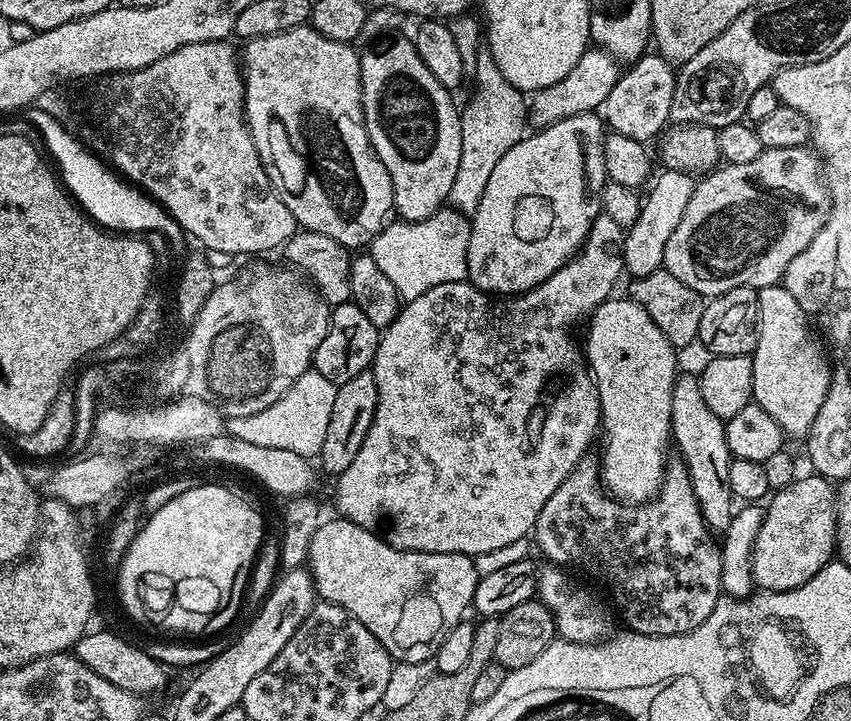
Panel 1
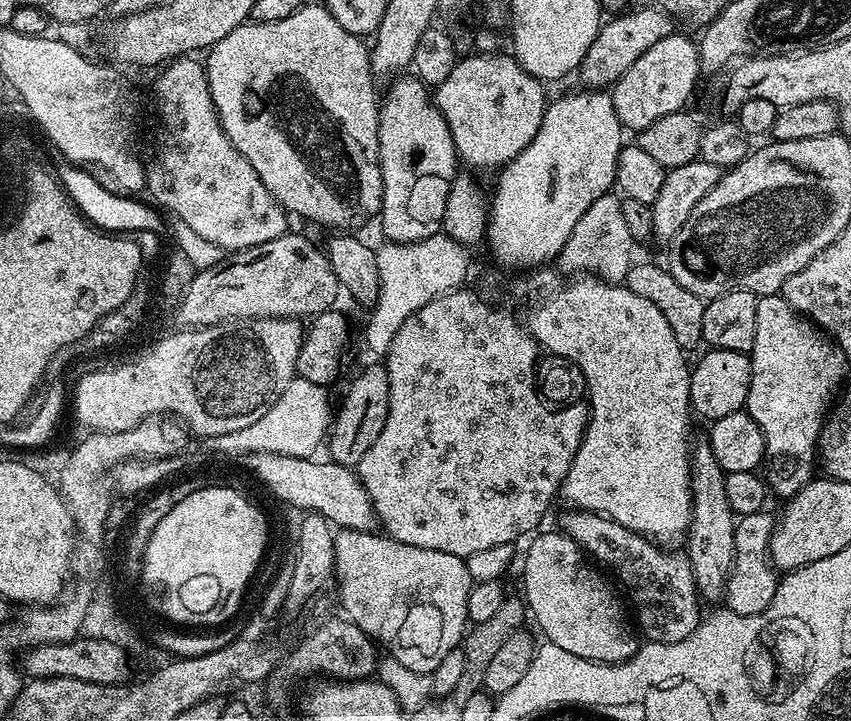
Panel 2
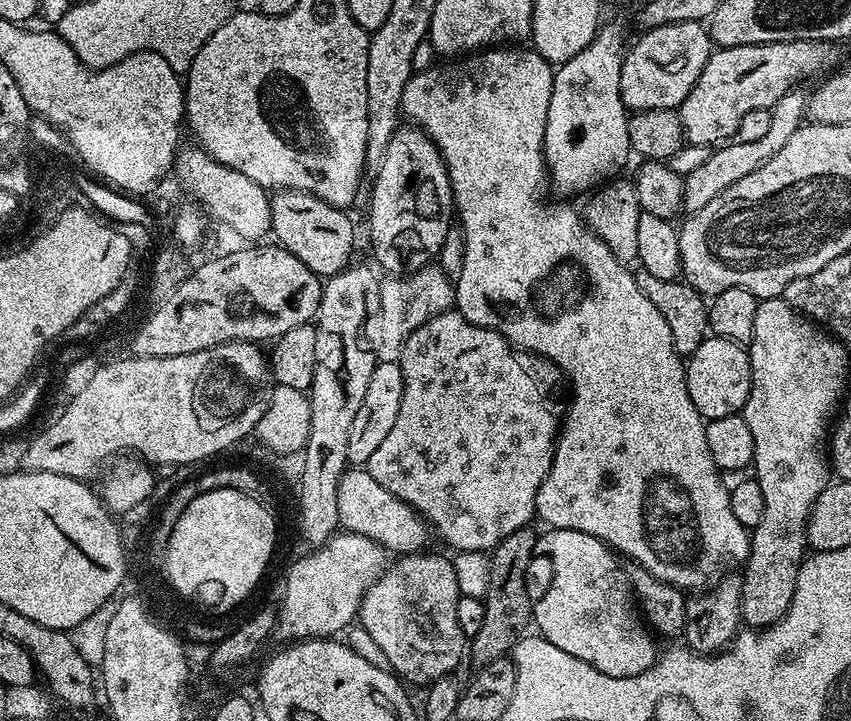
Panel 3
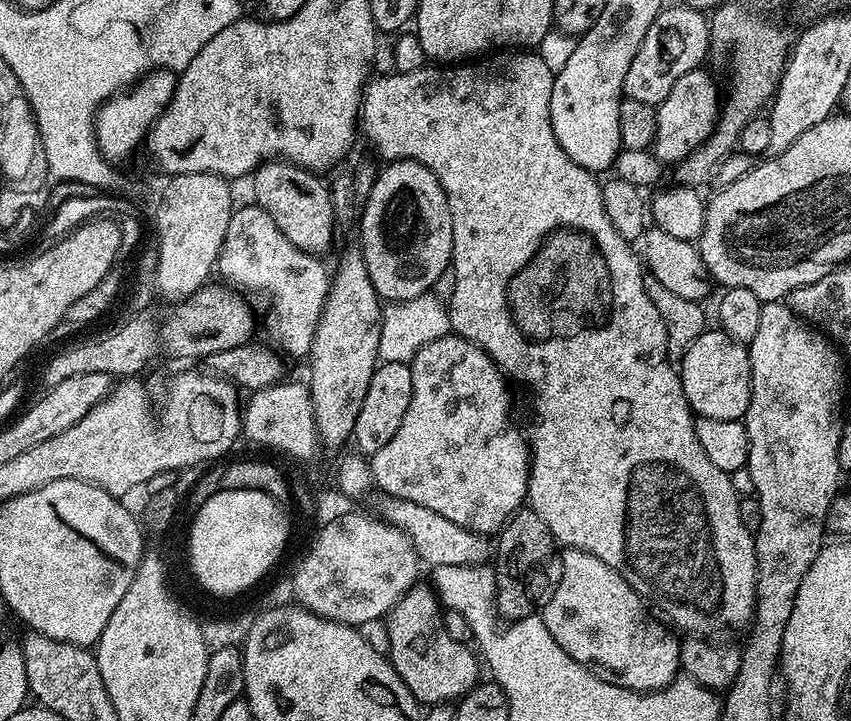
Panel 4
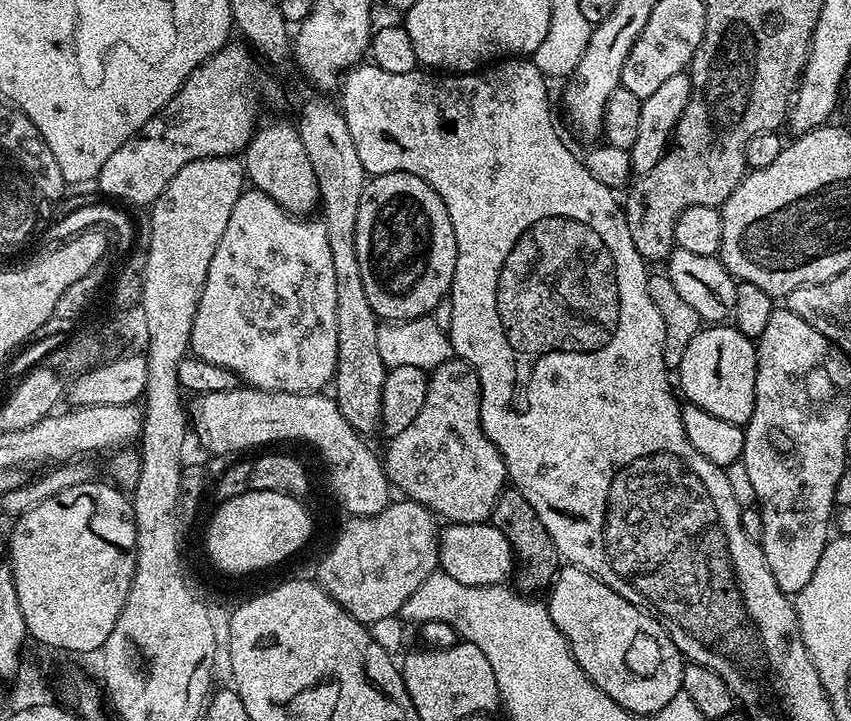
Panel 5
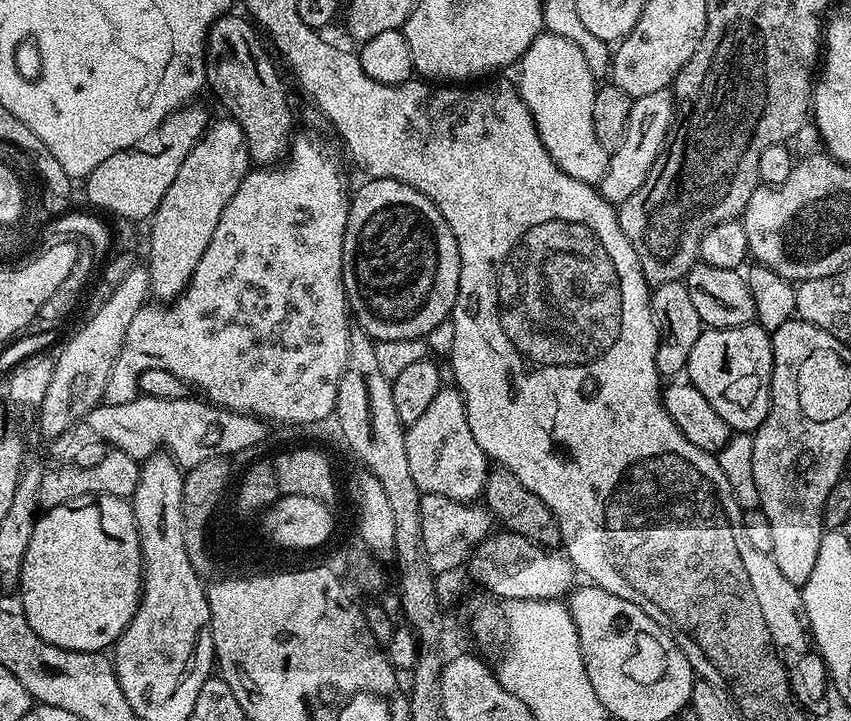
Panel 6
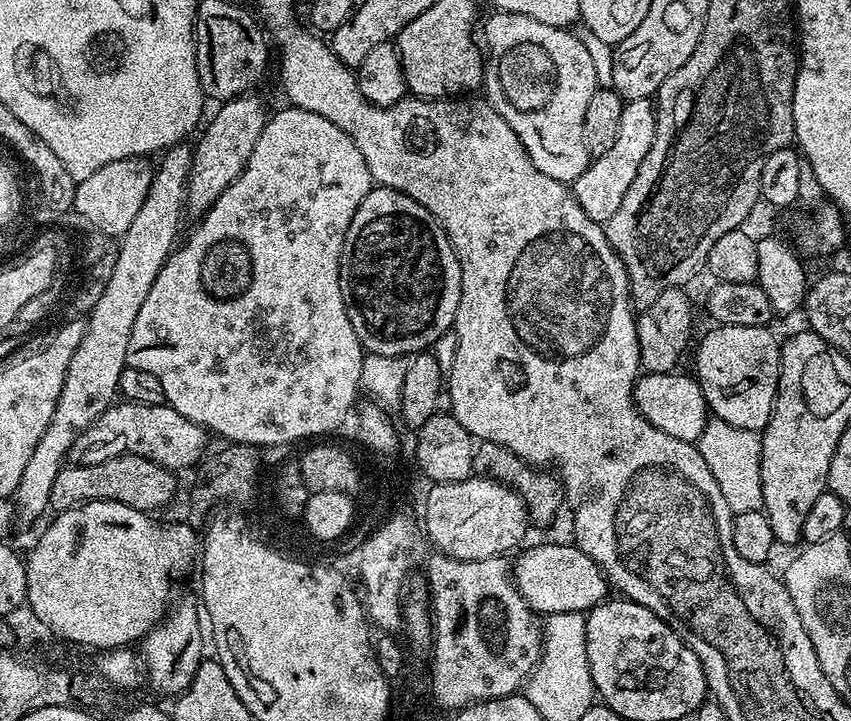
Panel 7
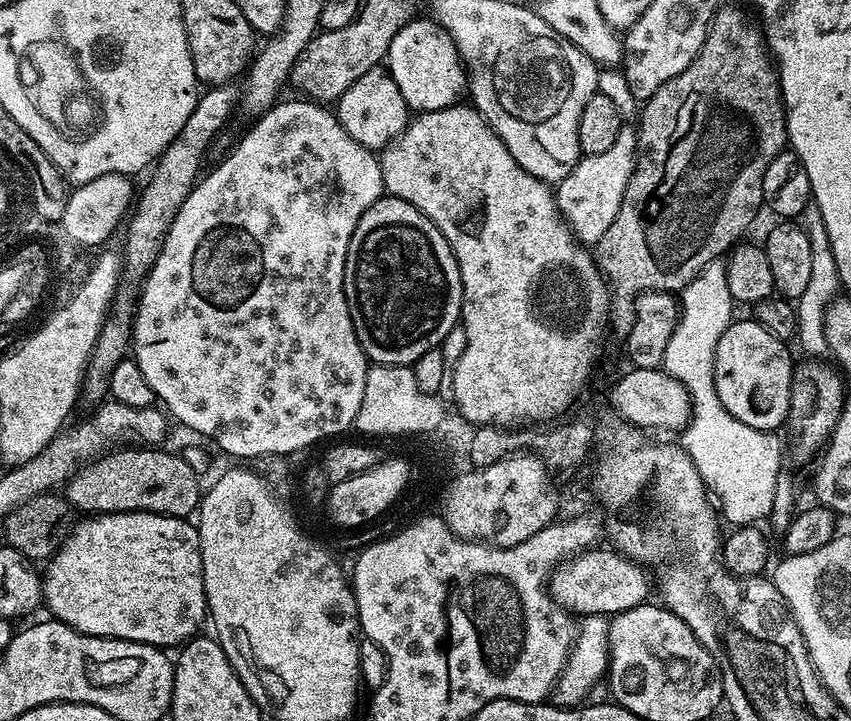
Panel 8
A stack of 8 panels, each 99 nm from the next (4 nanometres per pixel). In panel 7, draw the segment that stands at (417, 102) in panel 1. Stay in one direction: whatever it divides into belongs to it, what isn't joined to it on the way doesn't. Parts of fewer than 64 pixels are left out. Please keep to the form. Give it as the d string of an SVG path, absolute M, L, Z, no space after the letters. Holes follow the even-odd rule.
M374 186L362 198L362 206L346 230L340 255L340 289L350 326L354 326L365 353L411 357L431 349L435 340L455 325L462 274L456 252L430 210L398 190Z

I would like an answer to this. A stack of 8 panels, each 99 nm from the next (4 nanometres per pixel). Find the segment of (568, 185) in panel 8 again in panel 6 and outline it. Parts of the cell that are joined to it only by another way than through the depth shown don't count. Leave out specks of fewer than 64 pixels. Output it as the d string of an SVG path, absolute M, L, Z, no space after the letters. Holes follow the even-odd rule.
M671 87L654 90L654 94L646 94L633 99L630 118L626 122L626 134L622 138L622 146L618 146L608 157L608 172L600 179L598 191L614 206L619 206L646 182L646 174L650 174L650 166L658 158L668 141L668 131L672 129L672 121L676 114L676 101Z

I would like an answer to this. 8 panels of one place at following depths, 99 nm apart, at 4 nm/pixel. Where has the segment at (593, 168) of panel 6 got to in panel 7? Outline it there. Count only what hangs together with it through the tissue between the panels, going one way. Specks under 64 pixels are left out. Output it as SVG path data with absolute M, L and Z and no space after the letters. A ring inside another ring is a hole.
M496 10L491 15L493 16L484 24L484 40L482 36L482 44L487 52L482 81L483 95L488 103L494 106L494 110L498 110L498 114L502 114L502 118L506 118L506 122L510 122L510 128L518 134L518 138L522 142L526 154L534 162L534 166L538 170L542 170L542 174L547 174L548 177L560 181L561 184L571 185L573 180L577 180L588 169L590 163L586 138L583 134L583 123L586 122L586 105L590 103L590 94L594 94L598 87L594 74L594 62L590 62L590 53L586 51L586 46L582 46L582 42L569 29L546 26L546 22L538 22L534 18L523 16L517 12Z

